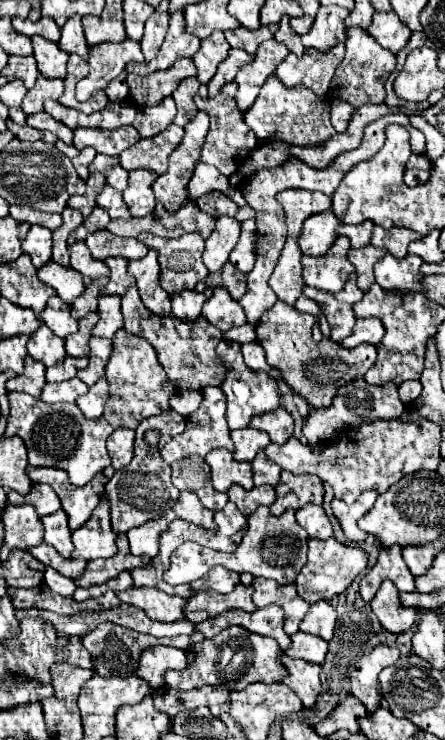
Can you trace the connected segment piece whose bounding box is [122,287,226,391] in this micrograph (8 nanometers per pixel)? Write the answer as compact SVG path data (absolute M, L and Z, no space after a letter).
M130 287L126 295L122 297L122 315L124 315L124 329L140 339L146 339L158 353L158 359L170 379L170 383L176 389L204 389L208 385L220 385L226 377L226 369L216 357L216 345L222 339L222 331L210 325L202 315L196 319L196 323L184 323L176 319L174 315L170 317L158 317L152 315L140 301L138 289Z

